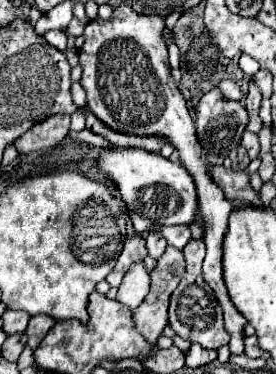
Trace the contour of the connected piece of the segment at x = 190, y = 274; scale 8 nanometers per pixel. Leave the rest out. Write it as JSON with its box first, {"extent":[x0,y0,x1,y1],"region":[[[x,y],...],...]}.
{"extent":[169,240,229,350],"region":[[[191,240],[183,248],[183,254],[185,254],[185,262],[187,262],[187,272],[181,278],[181,282],[175,288],[175,292],[171,294],[169,324],[175,330],[175,334],[179,334],[181,338],[185,338],[189,342],[197,342],[203,348],[217,350],[219,346],[229,342],[229,334],[223,328],[221,306],[219,306],[213,290],[209,288],[209,284],[203,280],[203,274],[201,274],[201,264],[203,264],[203,258],[205,258],[205,244],[203,244],[203,240]]]}

